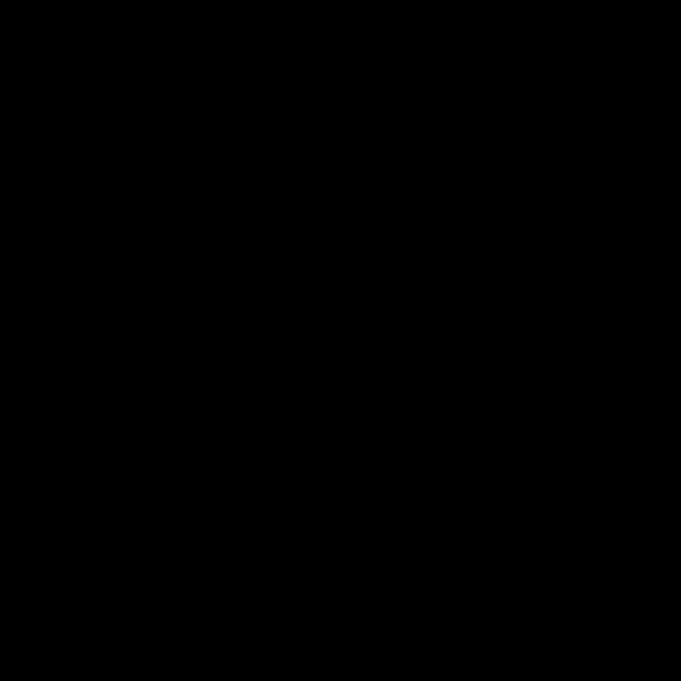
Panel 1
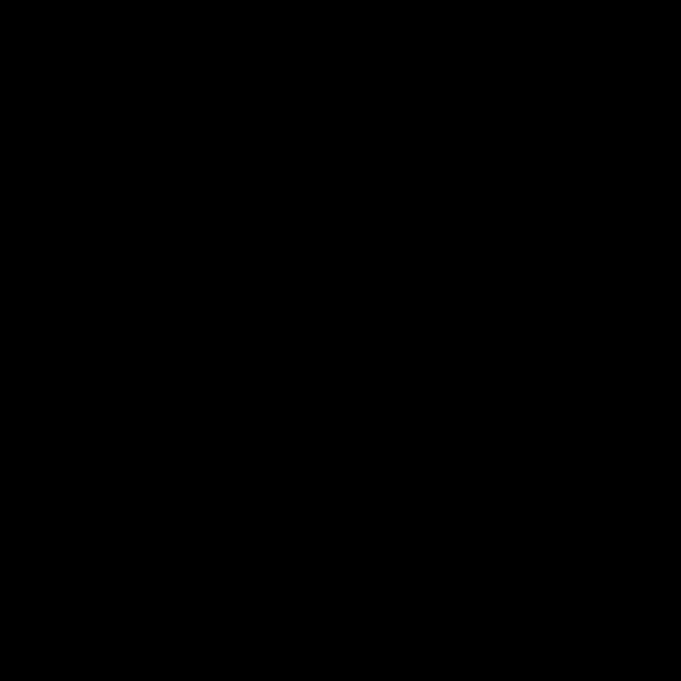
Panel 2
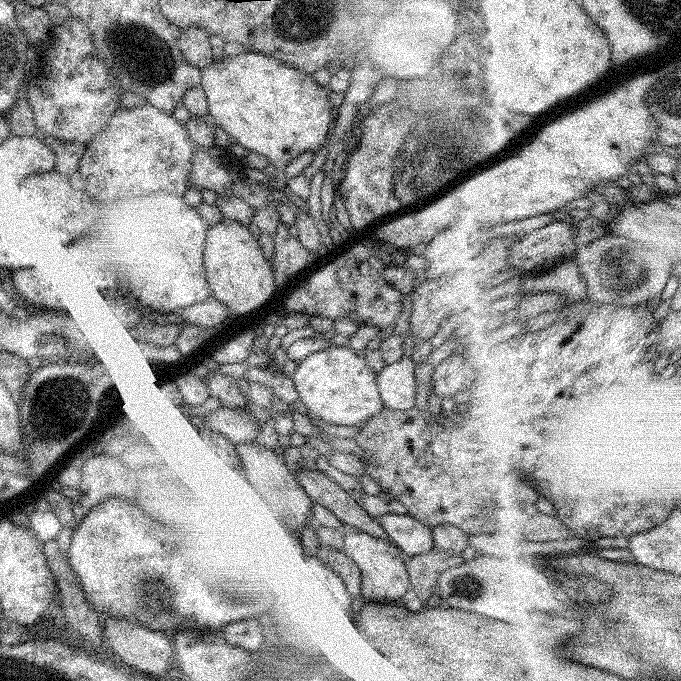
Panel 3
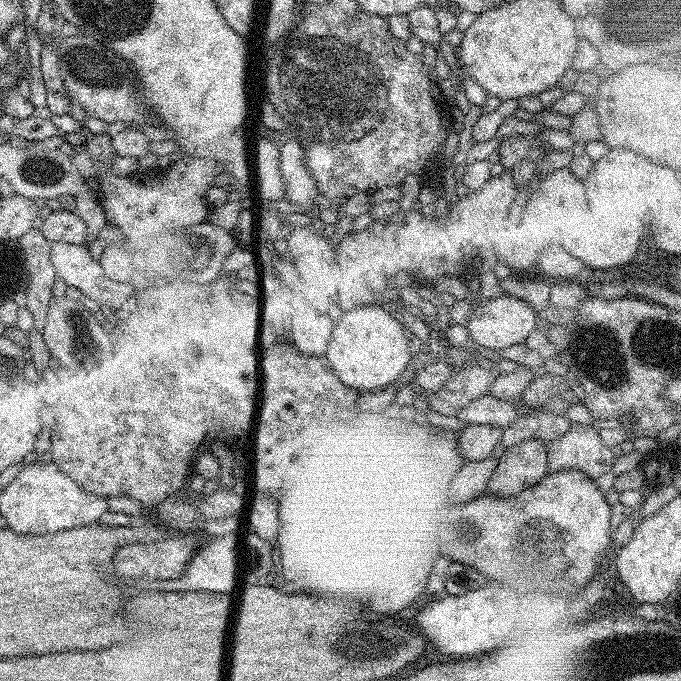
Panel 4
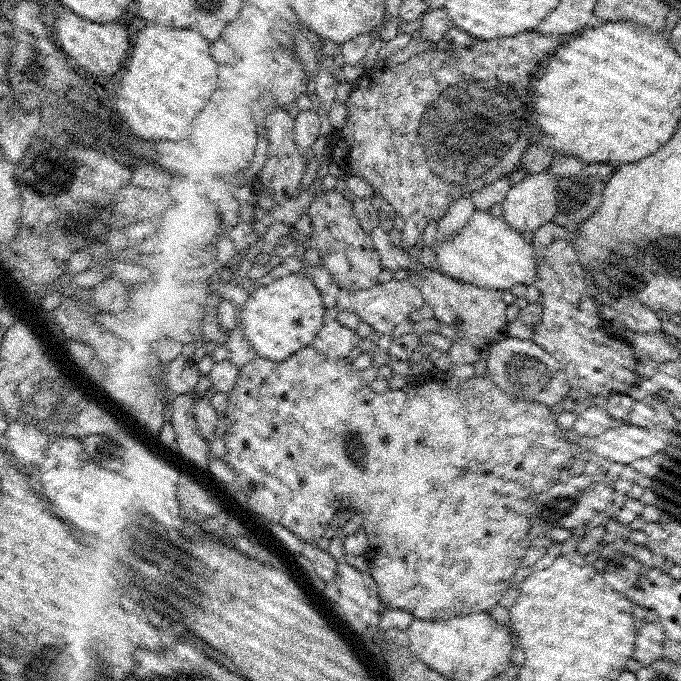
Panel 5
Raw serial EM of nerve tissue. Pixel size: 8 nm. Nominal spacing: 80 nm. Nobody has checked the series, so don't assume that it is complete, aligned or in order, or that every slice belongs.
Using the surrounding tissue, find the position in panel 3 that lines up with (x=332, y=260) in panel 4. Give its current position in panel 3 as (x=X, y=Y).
(x=405, y=313)

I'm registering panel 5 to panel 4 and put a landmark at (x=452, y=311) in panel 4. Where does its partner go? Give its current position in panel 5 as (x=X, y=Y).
(x=249, y=237)

